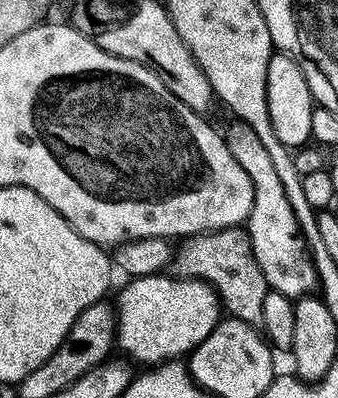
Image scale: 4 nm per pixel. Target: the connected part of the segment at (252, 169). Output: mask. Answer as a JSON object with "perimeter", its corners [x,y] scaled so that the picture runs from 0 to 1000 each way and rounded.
{"perimeter":[[[695,296],[683,307],[660,332],[666,364],[686,397],[731,430],[746,457],[746,528],[725,573],[743,598],[754,653],[778,681],[799,731],[825,734],[864,754],[891,751],[935,726],[944,683],[926,663],[899,598],[888,590],[891,578],[870,528],[876,520],[849,503],[846,477],[837,475],[814,417],[805,415],[802,392],[754,327],[716,302]]]}

